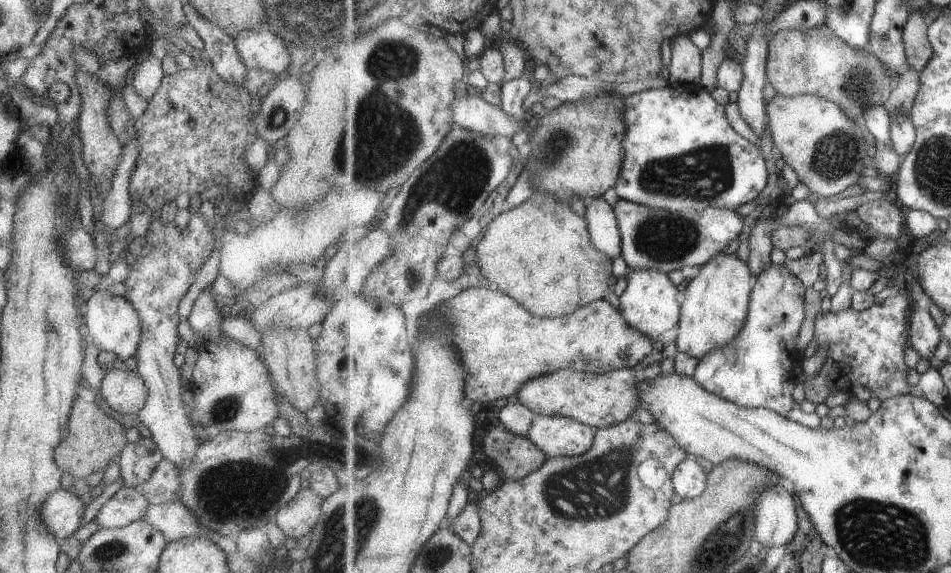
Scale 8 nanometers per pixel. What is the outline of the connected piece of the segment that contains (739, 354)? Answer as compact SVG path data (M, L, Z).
M785 263L772 264L768 270L764 270L756 279L750 316L745 329L738 334L732 344L722 346L720 350L712 350L708 356L705 356L699 362L700 366L698 366L694 378L706 390L710 390L730 402L738 403L746 408L764 407L788 416L794 408L799 407L798 399L794 398L794 391L799 385L795 380L796 364L801 363L796 340L801 337L802 326L806 322L805 296L808 289L800 276Z

